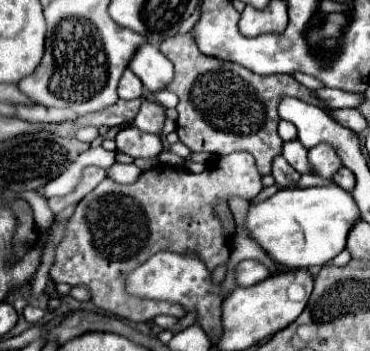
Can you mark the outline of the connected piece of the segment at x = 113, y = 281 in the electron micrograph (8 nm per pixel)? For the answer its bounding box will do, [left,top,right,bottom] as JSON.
[51,152,261,322]

